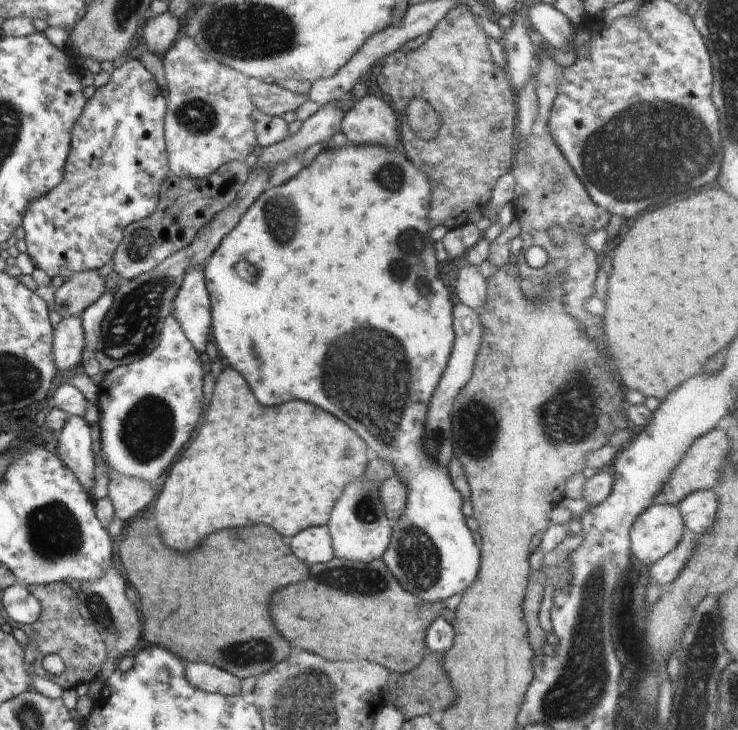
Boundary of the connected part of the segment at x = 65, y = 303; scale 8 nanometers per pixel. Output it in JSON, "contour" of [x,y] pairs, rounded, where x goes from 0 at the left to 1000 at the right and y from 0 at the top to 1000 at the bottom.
{"contour":[[[133,370],[100,374],[77,393],[70,415],[84,436],[108,437],[114,423],[146,399],[142,382],[133,378],[131,373]]]}

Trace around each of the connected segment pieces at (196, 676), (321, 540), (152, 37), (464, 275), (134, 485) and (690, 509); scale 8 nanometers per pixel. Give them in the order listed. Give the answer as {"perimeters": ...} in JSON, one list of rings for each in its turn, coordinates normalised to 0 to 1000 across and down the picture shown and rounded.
{"perimeters":[[[[252,907],[253,930],[263,941],[272,942],[275,947],[298,949],[302,952],[325,952],[325,930],[304,916],[274,910],[274,907]]],[[[443,721],[415,723],[415,726],[404,729],[393,740],[393,748],[396,748],[396,756],[407,767],[415,767],[417,773],[444,770],[454,763],[450,753],[450,738]]],[[[228,16],[206,23],[194,36],[194,52],[199,67],[218,81],[247,44],[241,26]]],[[[636,362],[626,366],[618,384],[618,405],[623,415],[645,425],[660,411],[659,385],[648,364]]],[[[144,640],[144,645],[149,656],[145,681],[152,686],[156,707],[168,715],[175,715],[210,685],[206,662],[167,651],[152,640]]],[[[969,671],[946,673],[934,677],[920,688],[919,696],[930,727],[942,732],[957,732],[970,712],[973,679]]]]}

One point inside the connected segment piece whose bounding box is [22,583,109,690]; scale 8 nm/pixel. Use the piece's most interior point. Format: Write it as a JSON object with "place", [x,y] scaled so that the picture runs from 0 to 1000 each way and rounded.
{"place":[81,862]}

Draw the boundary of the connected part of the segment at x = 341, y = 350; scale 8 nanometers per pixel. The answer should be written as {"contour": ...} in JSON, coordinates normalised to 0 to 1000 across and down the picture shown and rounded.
{"contour":[[[477,199],[466,201],[454,201],[451,204],[442,203],[435,207],[420,225],[415,229],[409,229],[409,233],[393,247],[385,249],[379,255],[373,255],[371,258],[364,258],[355,262],[350,271],[332,288],[331,293],[325,297],[322,307],[301,327],[301,332],[295,336],[295,340],[282,352],[282,356],[276,362],[275,374],[278,375],[278,390],[282,396],[283,410],[286,411],[286,458],[289,460],[290,468],[294,471],[295,479],[299,482],[299,488],[305,489],[309,496],[313,497],[314,503],[320,504],[322,510],[328,510],[336,521],[336,526],[341,529],[347,545],[352,553],[358,556],[377,556],[382,551],[396,549],[396,545],[401,548],[415,548],[415,551],[423,551],[444,564],[450,564],[455,573],[461,573],[463,578],[469,578],[480,592],[485,592],[485,597],[504,614],[503,622],[515,627],[518,632],[523,632],[528,636],[531,644],[537,644],[538,652],[547,663],[551,670],[551,684],[547,701],[538,710],[531,718],[531,734],[528,741],[528,748],[523,752],[523,756],[518,760],[518,767],[522,770],[522,774],[526,777],[526,781],[531,785],[531,789],[547,803],[547,808],[553,808],[556,814],[569,819],[570,823],[577,823],[581,826],[592,826],[610,819],[612,814],[623,811],[623,808],[631,808],[642,793],[649,782],[649,775],[652,771],[652,759],[649,758],[648,751],[642,745],[642,738],[640,737],[640,729],[636,727],[634,721],[631,719],[630,707],[626,705],[625,693],[627,690],[627,682],[625,677],[618,671],[618,667],[614,664],[612,656],[608,651],[608,644],[604,637],[600,637],[596,632],[592,632],[592,627],[579,618],[579,614],[575,611],[575,604],[579,600],[577,589],[577,577],[580,567],[581,552],[584,551],[585,540],[589,538],[591,530],[593,529],[596,516],[599,515],[603,501],[607,499],[607,492],[612,479],[612,473],[617,464],[617,455],[614,451],[614,414],[610,410],[610,401],[599,382],[596,382],[595,370],[593,370],[593,358],[588,348],[588,330],[584,325],[585,310],[581,308],[580,296],[584,279],[584,252],[583,247],[579,242],[579,238],[564,230],[558,221],[543,207],[542,201],[522,201],[515,199]]]}

